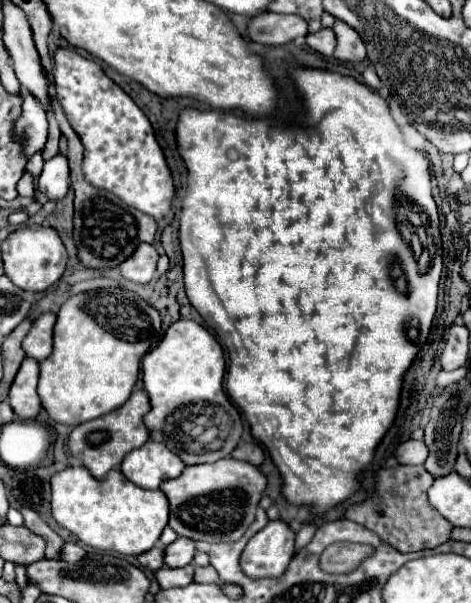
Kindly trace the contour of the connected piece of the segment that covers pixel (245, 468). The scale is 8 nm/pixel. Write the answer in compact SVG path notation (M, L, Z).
M223 458L213 464L187 466L181 476L163 482L161 490L171 504L169 526L179 536L205 542L233 542L239 540L255 520L255 510L265 486L267 478L257 466L235 458Z

